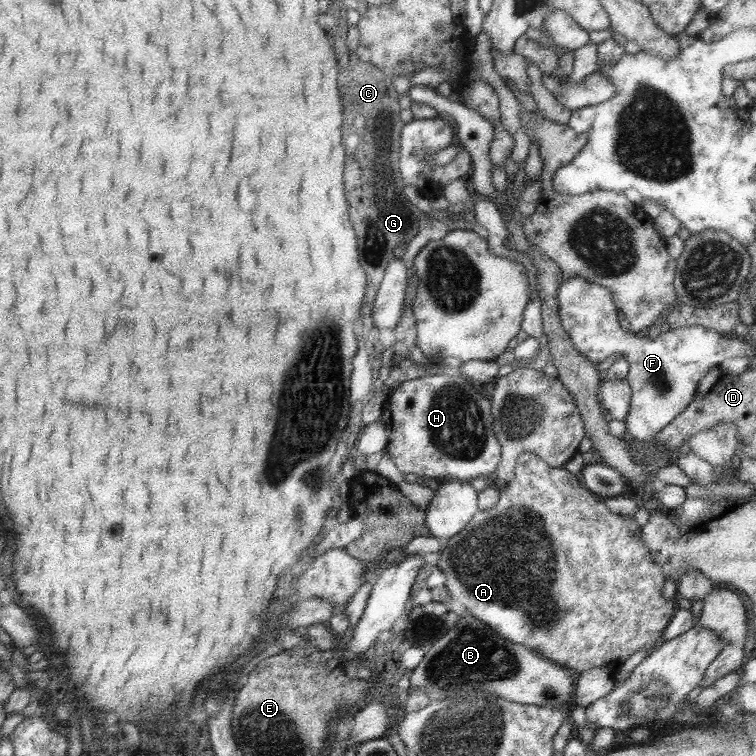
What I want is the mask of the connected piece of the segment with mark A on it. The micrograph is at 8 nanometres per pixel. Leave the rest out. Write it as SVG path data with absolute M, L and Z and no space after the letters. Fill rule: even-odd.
M524 452L516 458L513 478L500 485L495 504L487 510L476 510L467 524L443 543L443 550L440 550L441 558L437 560L435 566L441 571L441 574L445 575L444 586L449 598L458 602L465 608L465 613L469 613L473 619L493 629L501 638L529 648L537 656L550 660L553 664L565 668L573 674L579 674L598 666L605 666L607 671L614 673L618 665L627 660L633 652L647 654L665 641L662 633L673 617L673 604L669 599L661 596L661 588L665 582L663 572L653 564L652 556L649 556L649 552L641 544L640 526L634 519L620 517L618 514L610 512L599 497L579 485L574 474L569 473L563 467L553 468L552 465L548 465L533 453Z

